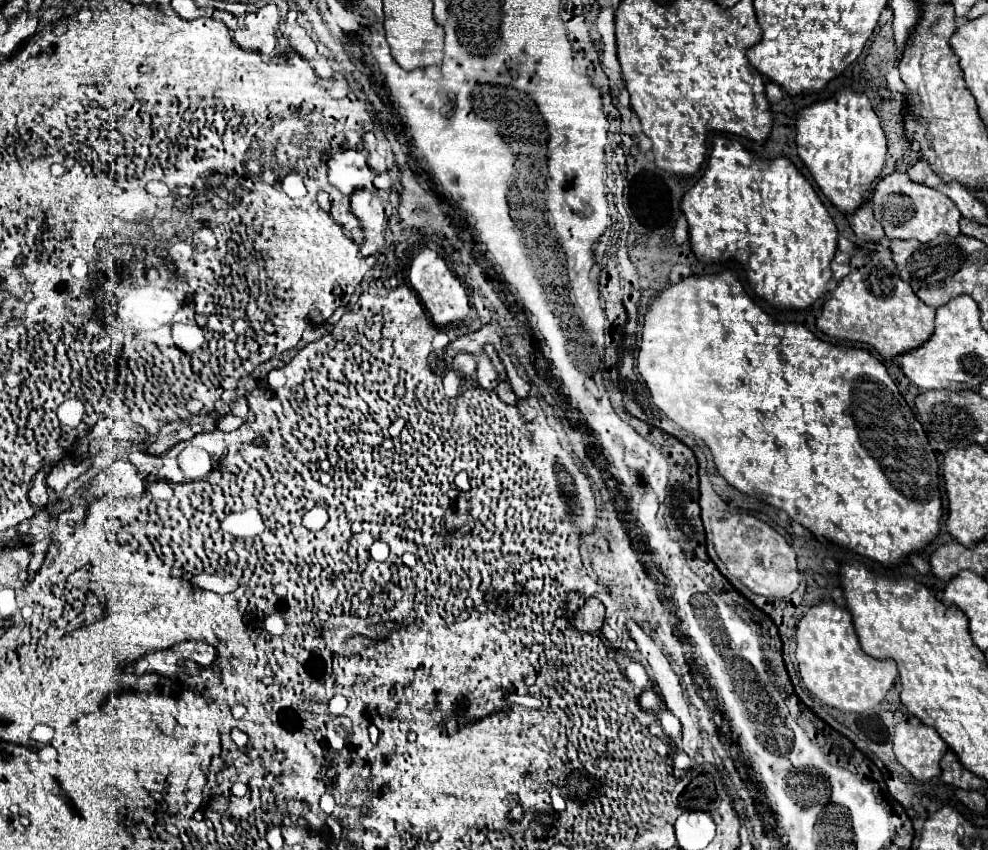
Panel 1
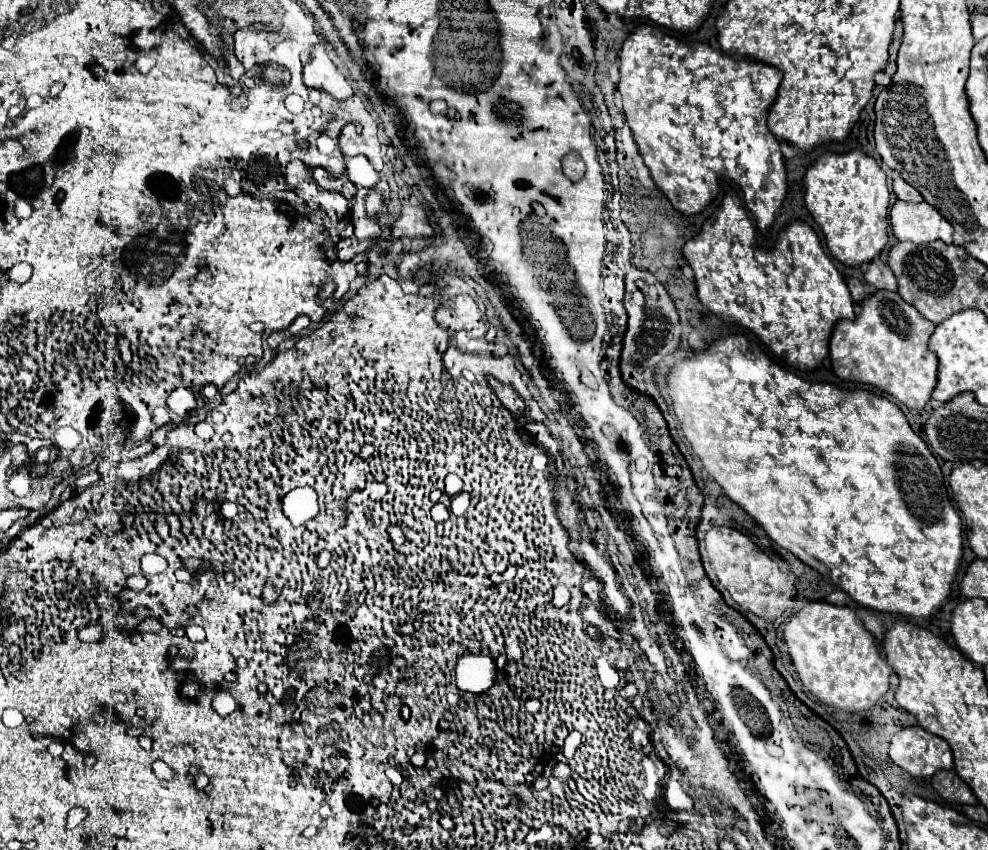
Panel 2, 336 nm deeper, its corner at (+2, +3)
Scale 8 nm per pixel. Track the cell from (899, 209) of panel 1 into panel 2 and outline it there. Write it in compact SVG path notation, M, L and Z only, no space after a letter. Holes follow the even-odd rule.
M897 201L891 209L891 227L897 241L911 241L917 245L935 239L941 239L945 243L953 241L951 223L925 201Z

